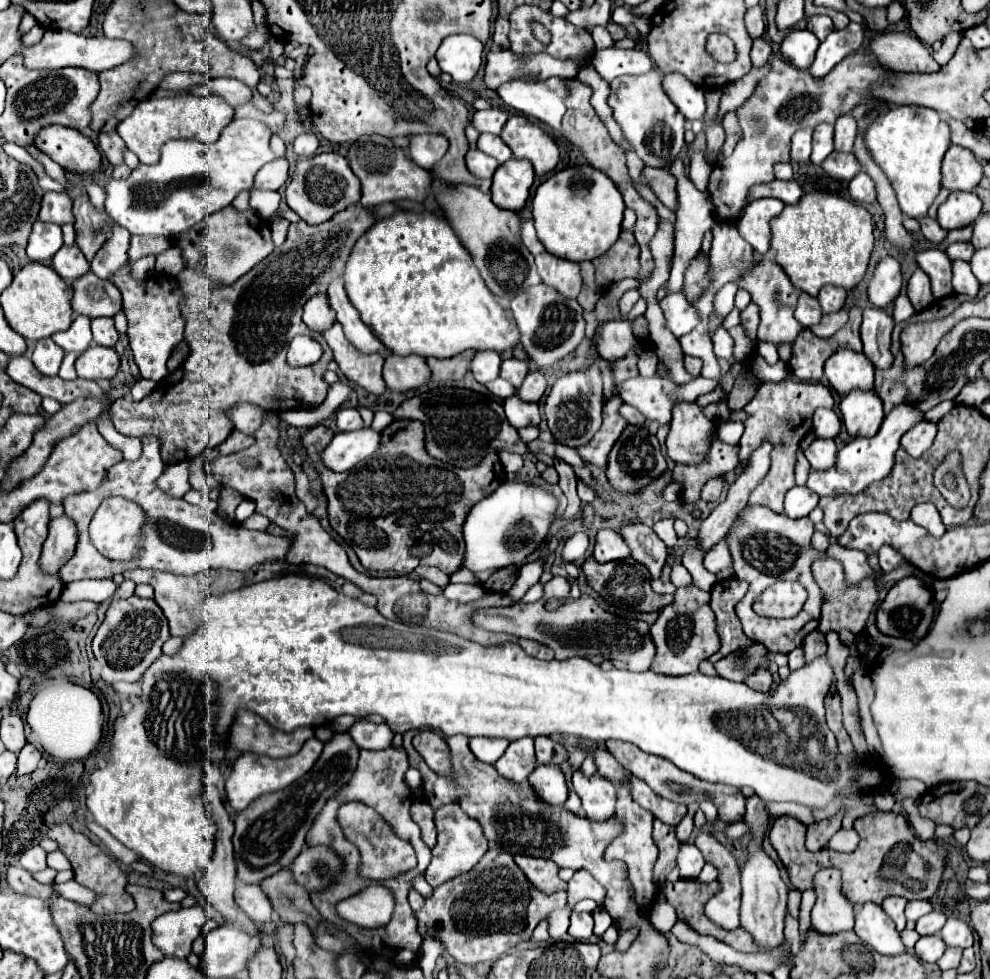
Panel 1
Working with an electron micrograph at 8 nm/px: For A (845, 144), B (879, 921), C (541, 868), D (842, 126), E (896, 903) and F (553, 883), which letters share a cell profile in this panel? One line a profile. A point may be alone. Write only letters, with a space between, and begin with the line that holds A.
A D
B
C F
E

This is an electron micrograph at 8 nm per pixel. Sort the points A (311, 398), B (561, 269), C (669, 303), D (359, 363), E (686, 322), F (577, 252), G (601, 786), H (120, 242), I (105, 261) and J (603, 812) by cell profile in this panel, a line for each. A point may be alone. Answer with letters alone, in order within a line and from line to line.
A
B
C E
D
F
G J
H I

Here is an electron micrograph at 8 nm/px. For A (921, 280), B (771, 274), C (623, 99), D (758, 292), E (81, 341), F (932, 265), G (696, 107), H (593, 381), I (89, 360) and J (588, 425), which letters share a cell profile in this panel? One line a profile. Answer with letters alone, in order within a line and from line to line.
A
B D
C
E
F
G
H J
I

